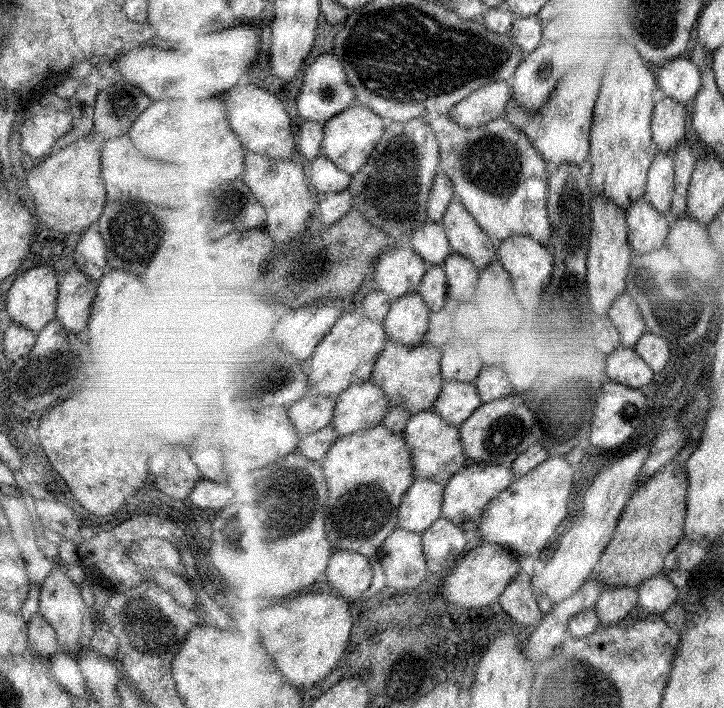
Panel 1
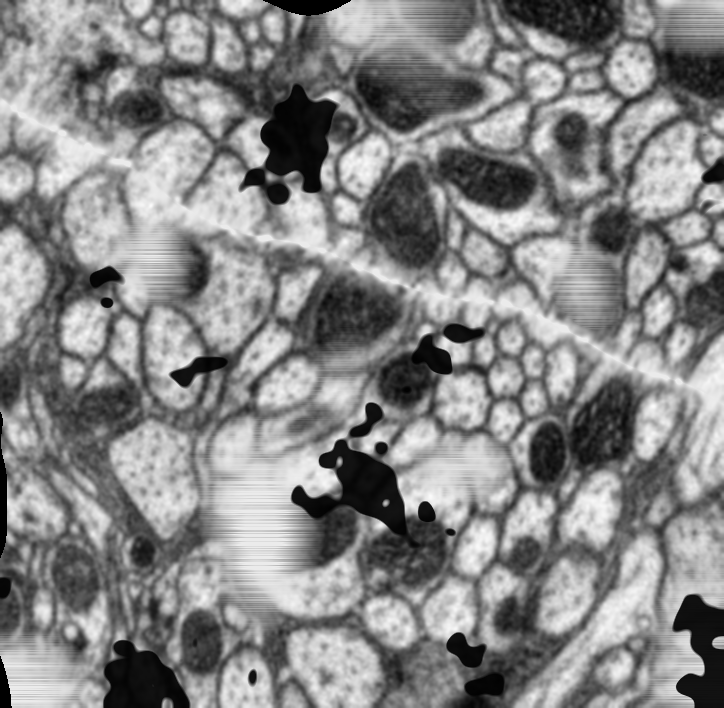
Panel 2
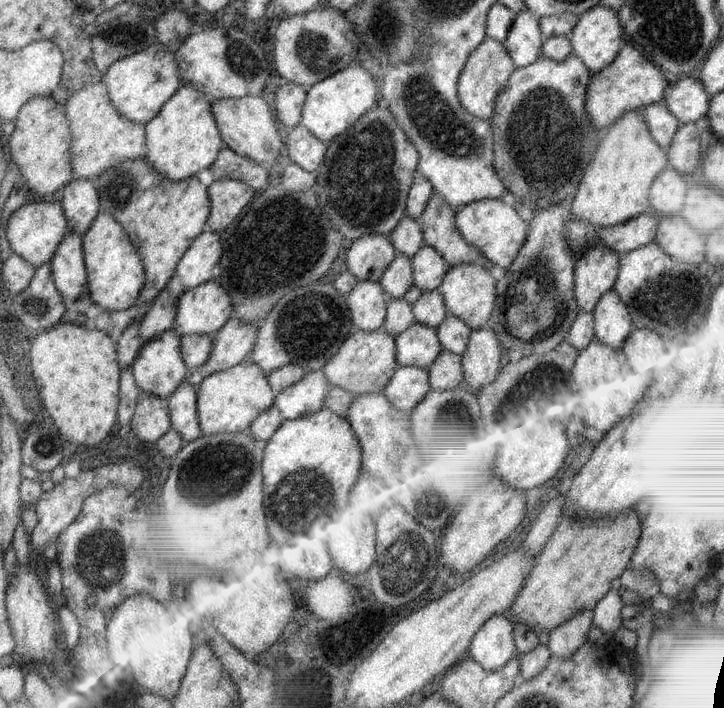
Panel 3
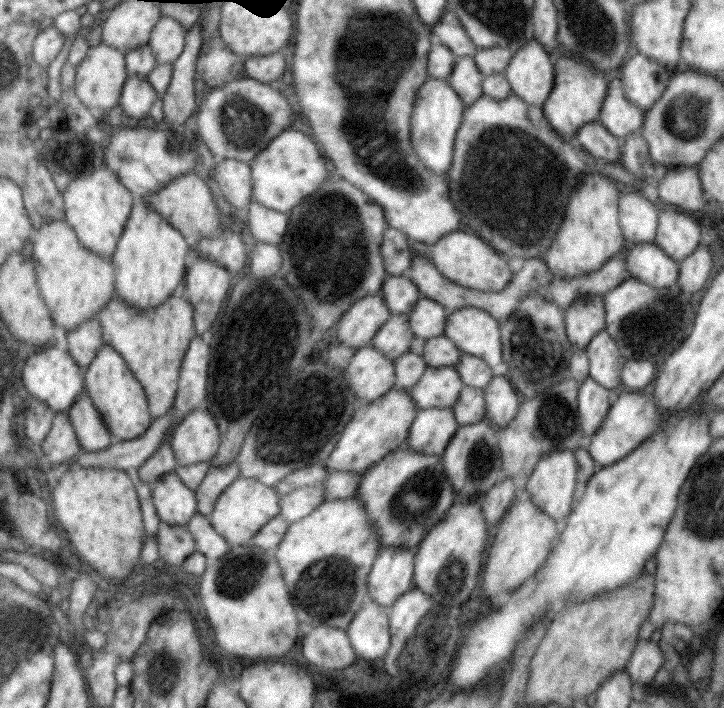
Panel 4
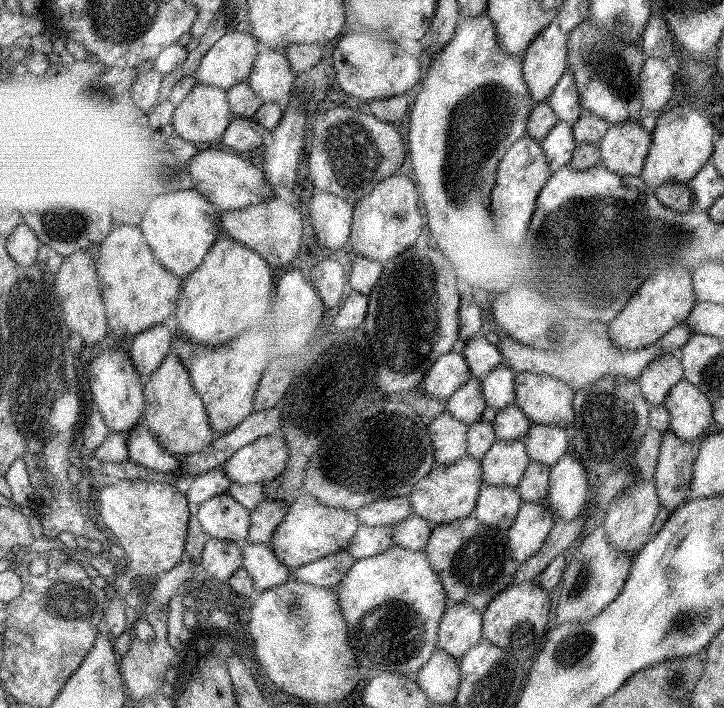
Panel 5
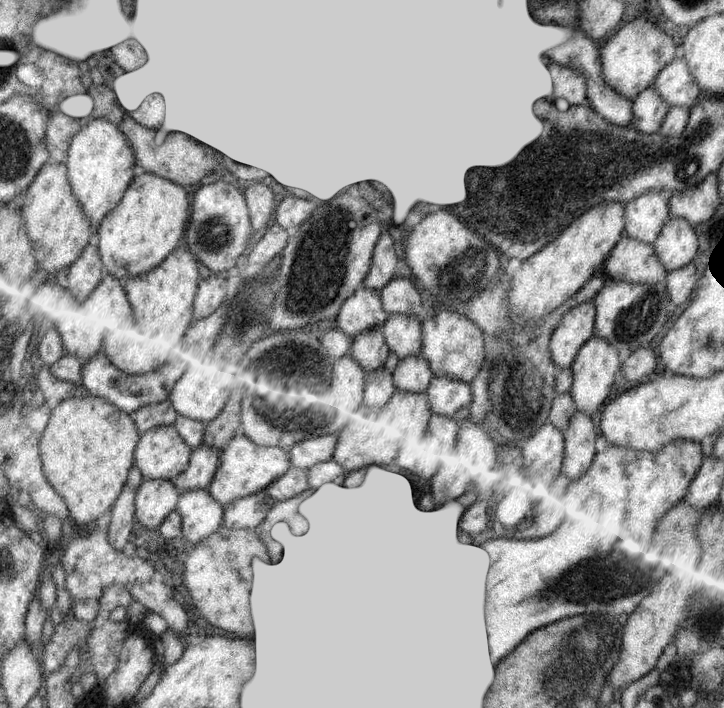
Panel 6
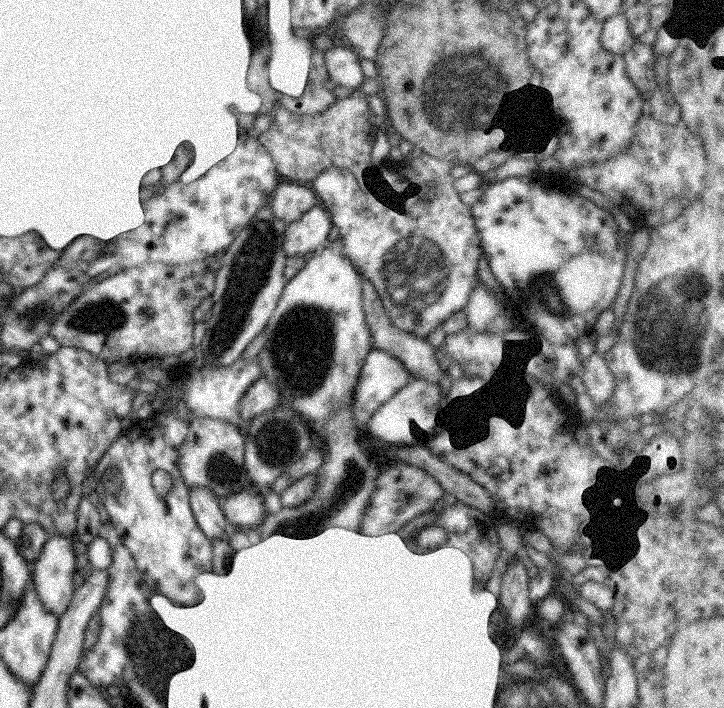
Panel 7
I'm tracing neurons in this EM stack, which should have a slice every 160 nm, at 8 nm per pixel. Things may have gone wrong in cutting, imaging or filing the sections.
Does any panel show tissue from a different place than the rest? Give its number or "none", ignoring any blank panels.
7

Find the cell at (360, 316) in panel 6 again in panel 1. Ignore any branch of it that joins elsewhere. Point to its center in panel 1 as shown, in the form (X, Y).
(399, 271)

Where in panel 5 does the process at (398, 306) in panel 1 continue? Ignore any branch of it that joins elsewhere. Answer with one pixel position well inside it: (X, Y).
(448, 434)

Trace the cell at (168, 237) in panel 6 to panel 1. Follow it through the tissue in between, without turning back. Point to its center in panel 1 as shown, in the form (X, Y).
(206, 155)

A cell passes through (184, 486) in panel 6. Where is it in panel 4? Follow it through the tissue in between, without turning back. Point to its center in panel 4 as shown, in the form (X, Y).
(217, 479)

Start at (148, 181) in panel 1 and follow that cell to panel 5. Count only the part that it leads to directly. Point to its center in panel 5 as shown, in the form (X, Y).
(136, 289)

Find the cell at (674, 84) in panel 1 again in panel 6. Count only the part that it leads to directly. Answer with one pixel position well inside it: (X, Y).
(648, 111)

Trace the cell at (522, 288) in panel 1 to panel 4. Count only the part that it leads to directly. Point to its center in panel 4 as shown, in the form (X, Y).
(469, 263)

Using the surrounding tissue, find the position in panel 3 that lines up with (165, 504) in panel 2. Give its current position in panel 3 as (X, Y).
(82, 404)

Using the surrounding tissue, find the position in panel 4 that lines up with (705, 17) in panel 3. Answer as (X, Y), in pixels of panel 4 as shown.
(625, 25)

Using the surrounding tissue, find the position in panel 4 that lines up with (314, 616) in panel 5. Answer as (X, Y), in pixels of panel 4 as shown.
(258, 587)

